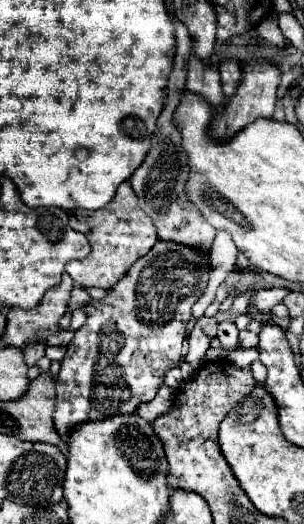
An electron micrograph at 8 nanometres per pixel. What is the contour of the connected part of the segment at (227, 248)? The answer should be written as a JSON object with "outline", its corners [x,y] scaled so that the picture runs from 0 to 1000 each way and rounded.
{"outline":[[[720,439],[688,485],[688,534],[674,557],[655,565],[655,573],[635,580],[635,611],[655,611],[674,599],[674,588],[707,576],[707,561],[720,542],[740,534],[740,527],[773,511],[780,500],[780,473],[760,458],[760,447],[740,439]]]}

